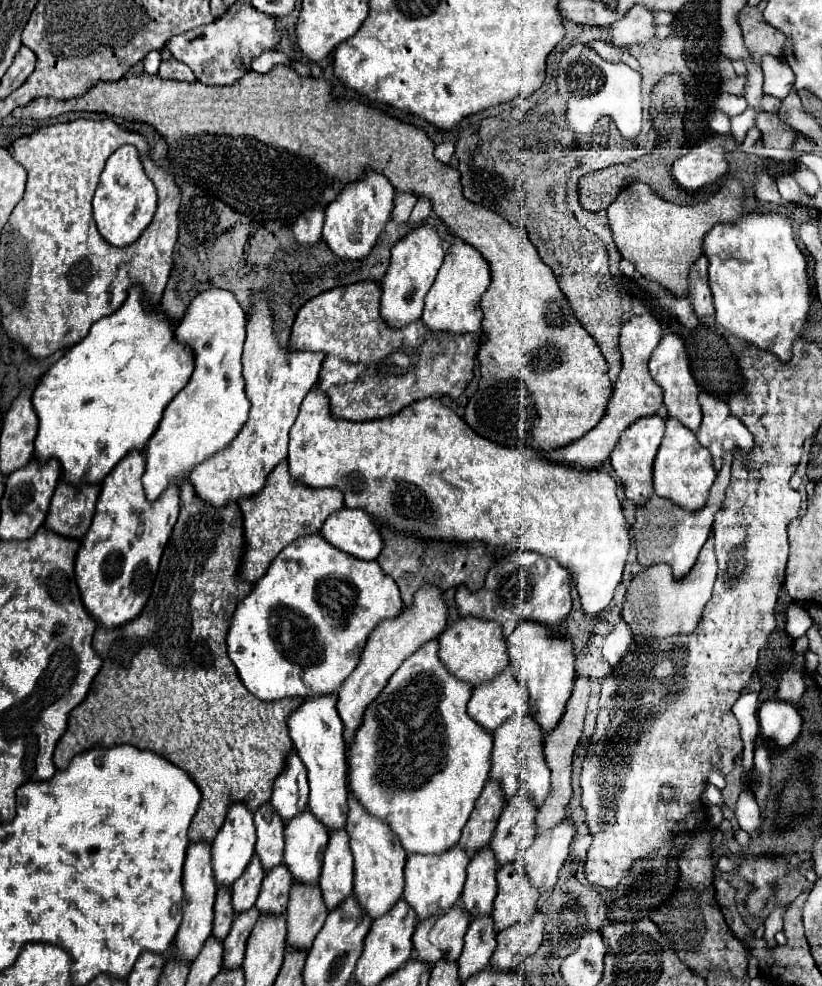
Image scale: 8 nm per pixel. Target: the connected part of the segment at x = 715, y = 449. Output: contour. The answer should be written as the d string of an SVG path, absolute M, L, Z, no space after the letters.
M700 393L700 405L702 405L704 419L702 419L700 429L696 431L696 439L698 439L700 445L704 445L704 447L712 453L714 469L718 471L718 469L722 467L722 455L724 455L726 451L736 451L738 447L740 447L742 451L750 451L752 445L754 445L754 439L752 439L752 433L730 413L728 403L712 397L710 393Z

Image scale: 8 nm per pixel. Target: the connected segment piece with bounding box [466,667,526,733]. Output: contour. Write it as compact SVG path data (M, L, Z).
M508 667L492 683L486 683L472 691L472 697L466 705L468 715L488 733L494 733L506 719L512 717L510 703L514 703L520 693L526 693L524 685L520 685L522 683L514 675L512 667Z

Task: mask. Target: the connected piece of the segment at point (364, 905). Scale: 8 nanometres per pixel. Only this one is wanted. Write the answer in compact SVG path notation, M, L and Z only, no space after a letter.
M350 795L350 815L346 833L350 835L350 849L354 855L354 899L358 907L368 915L372 921L380 919L394 907L394 901L402 897L404 891L404 865L406 865L406 851L400 845L400 839L392 833L392 829L368 815L362 805Z

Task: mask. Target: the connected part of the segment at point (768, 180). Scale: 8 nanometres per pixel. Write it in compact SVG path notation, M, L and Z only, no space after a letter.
M760 173L758 179L756 179L756 197L760 201L766 201L766 203L782 203L780 199L780 193L776 189L776 181L768 175L768 173Z

